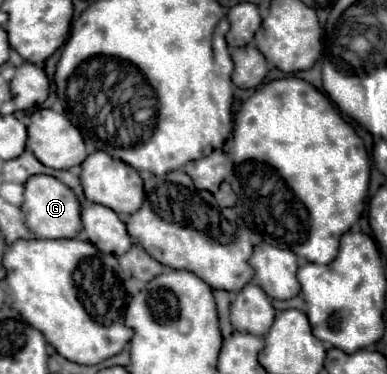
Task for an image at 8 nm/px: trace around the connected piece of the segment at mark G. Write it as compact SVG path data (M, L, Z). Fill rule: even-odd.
M32 176L24 184L22 212L26 216L30 232L34 232L38 238L76 238L78 232L82 230L80 204L74 192L52 176Z

